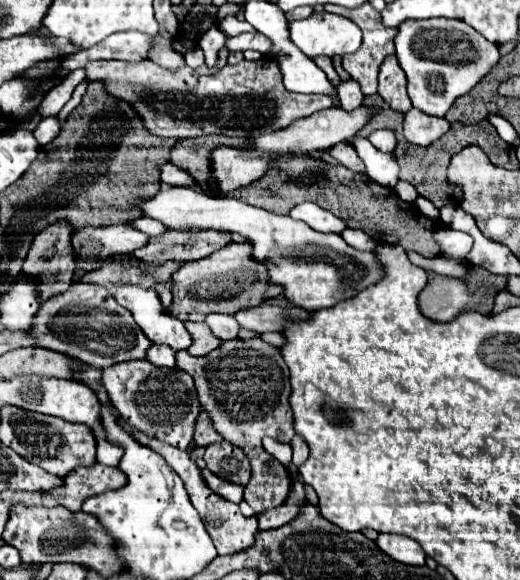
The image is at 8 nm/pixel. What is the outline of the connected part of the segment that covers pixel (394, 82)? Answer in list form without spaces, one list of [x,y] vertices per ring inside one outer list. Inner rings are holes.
[[[390,56],[384,60],[384,64],[380,66],[378,82],[380,82],[378,94],[392,110],[406,114],[412,108],[410,98],[406,94],[406,76],[404,76],[404,70],[400,68],[396,56]]]

